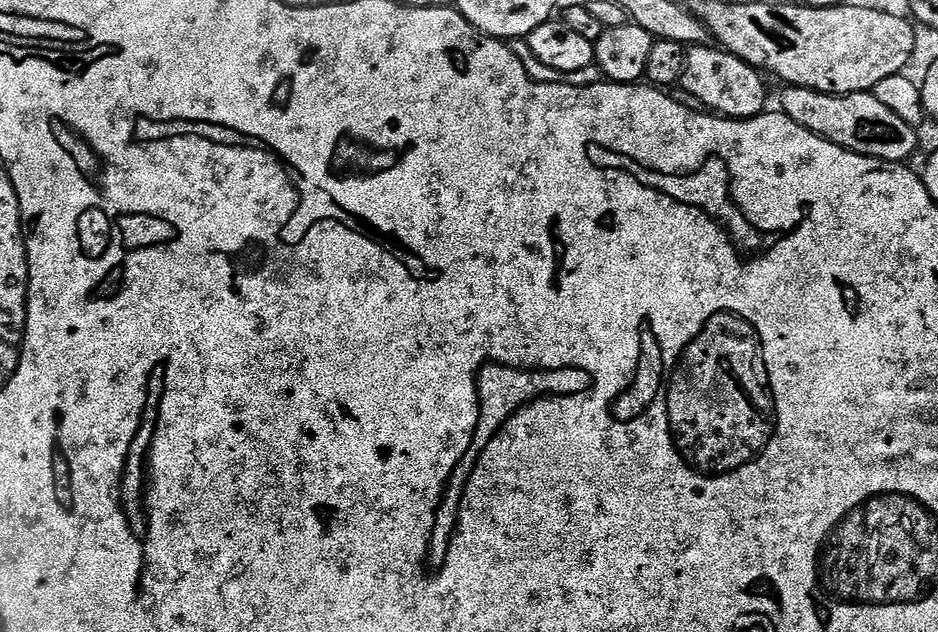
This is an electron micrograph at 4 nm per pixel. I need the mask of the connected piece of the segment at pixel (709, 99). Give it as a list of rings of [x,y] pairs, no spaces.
[[[692,46],[687,49],[687,54],[686,66],[682,70],[679,87],[684,88],[686,95],[693,96],[700,103],[697,105],[703,106],[709,113],[733,120],[748,120],[765,111],[767,104],[764,103],[768,100],[768,92],[764,89],[765,77],[757,69],[751,68],[745,60],[724,51],[719,46]]]

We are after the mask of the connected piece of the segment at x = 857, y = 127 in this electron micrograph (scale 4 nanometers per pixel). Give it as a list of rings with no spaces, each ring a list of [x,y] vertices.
[[[788,86],[780,96],[779,111],[789,116],[798,126],[810,130],[815,136],[826,138],[851,152],[870,158],[889,160],[892,164],[908,162],[916,152],[917,129],[911,128],[894,110],[882,106],[872,92],[855,92],[845,96],[831,96],[813,88]]]

